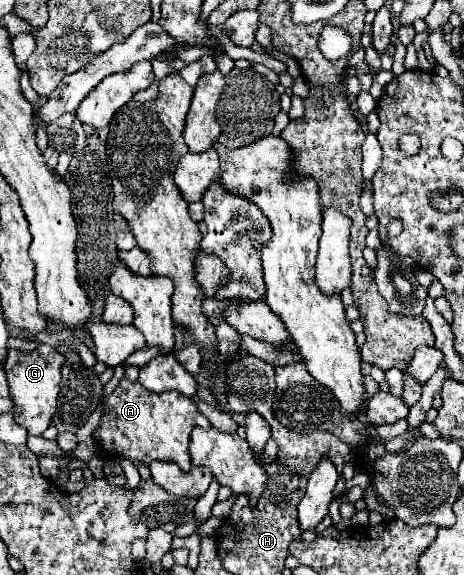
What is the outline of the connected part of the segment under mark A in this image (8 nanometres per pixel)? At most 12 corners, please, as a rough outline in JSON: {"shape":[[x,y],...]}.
{"shape":[[127,378],[103,398],[101,454],[191,470],[195,400]]}

